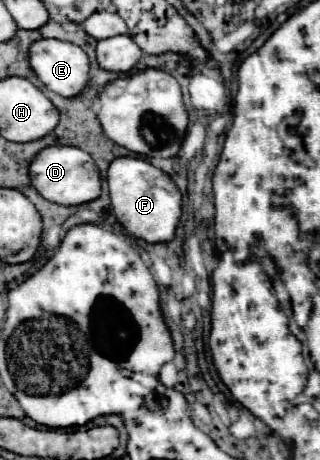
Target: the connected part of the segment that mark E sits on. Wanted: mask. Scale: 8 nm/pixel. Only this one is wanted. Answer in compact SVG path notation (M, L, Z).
M40 39L30 47L30 65L36 71L38 79L54 93L62 95L62 97L76 97L86 81L88 81L88 73L90 73L90 61L88 55L74 43L68 41L58 41L58 39Z

